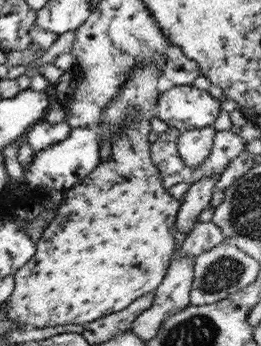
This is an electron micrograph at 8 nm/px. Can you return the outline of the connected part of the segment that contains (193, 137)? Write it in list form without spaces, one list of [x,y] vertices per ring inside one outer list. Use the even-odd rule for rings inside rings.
[[[213,127],[186,130],[178,138],[178,152],[185,170],[191,173],[207,162],[213,148]]]

